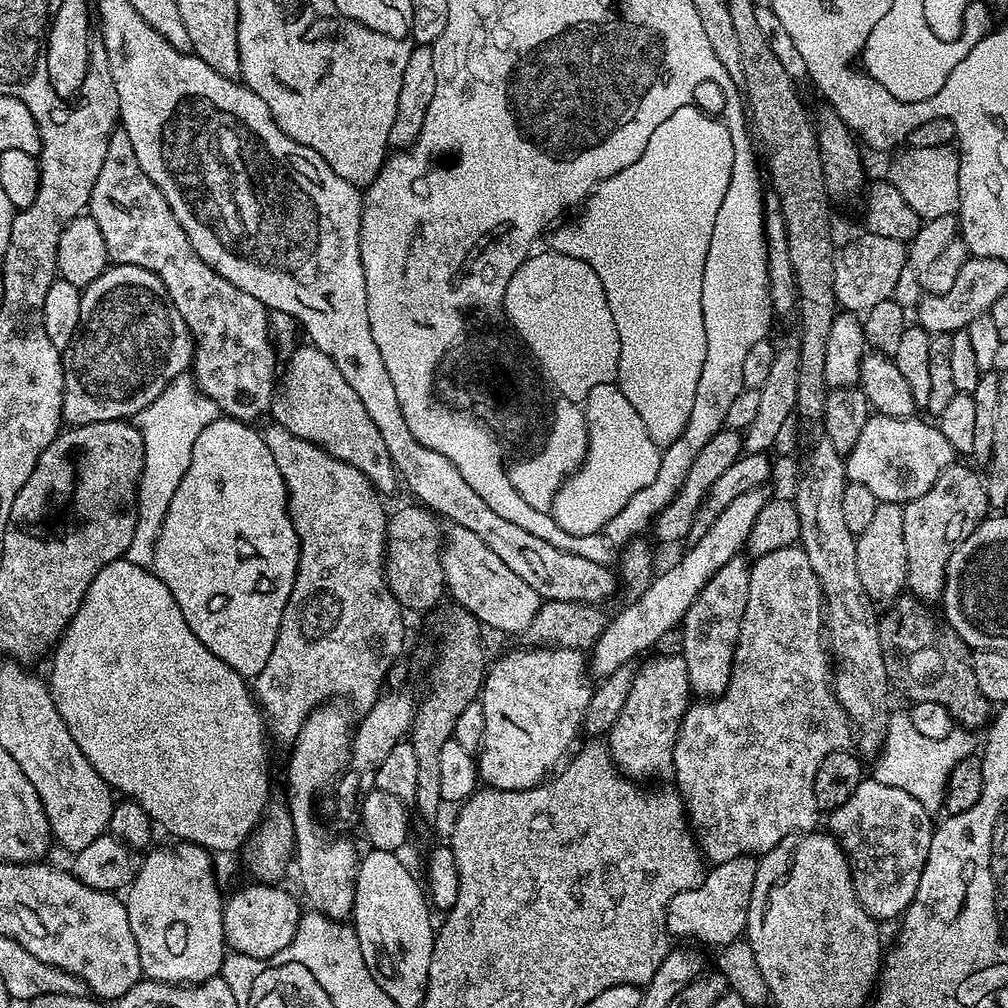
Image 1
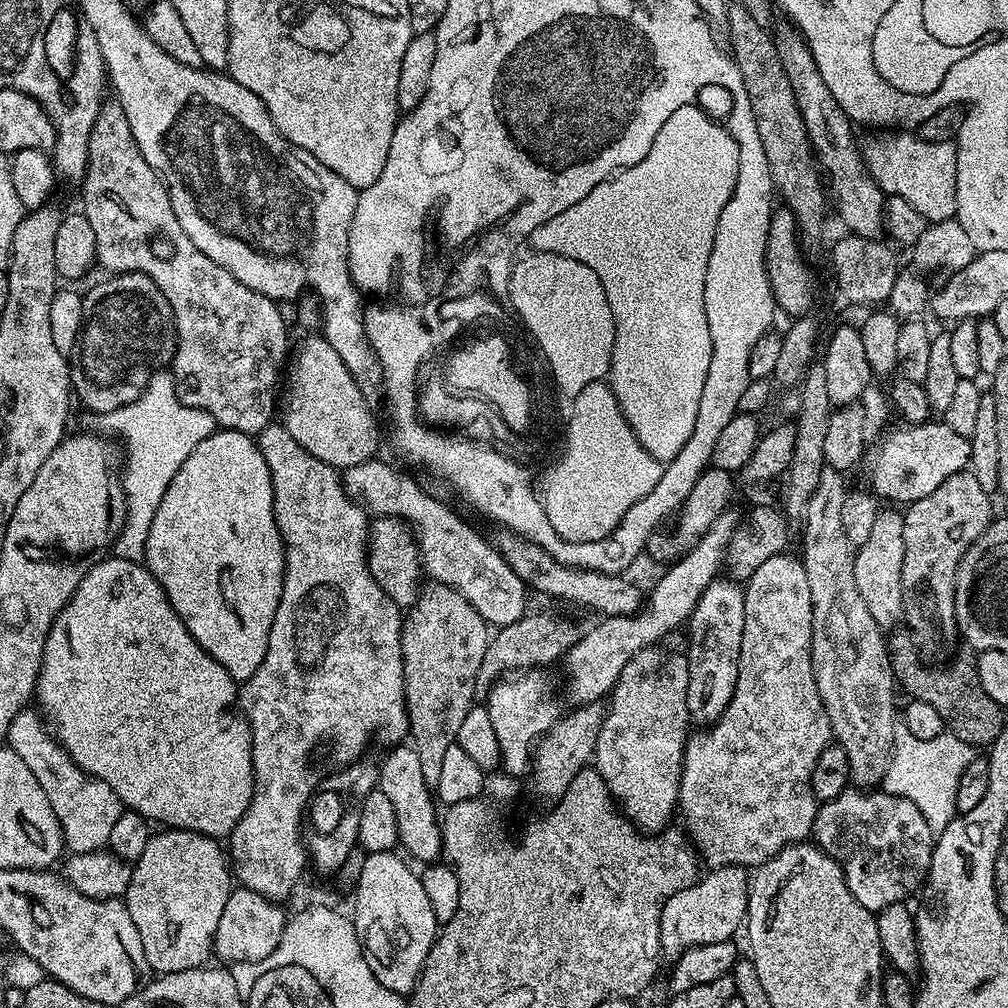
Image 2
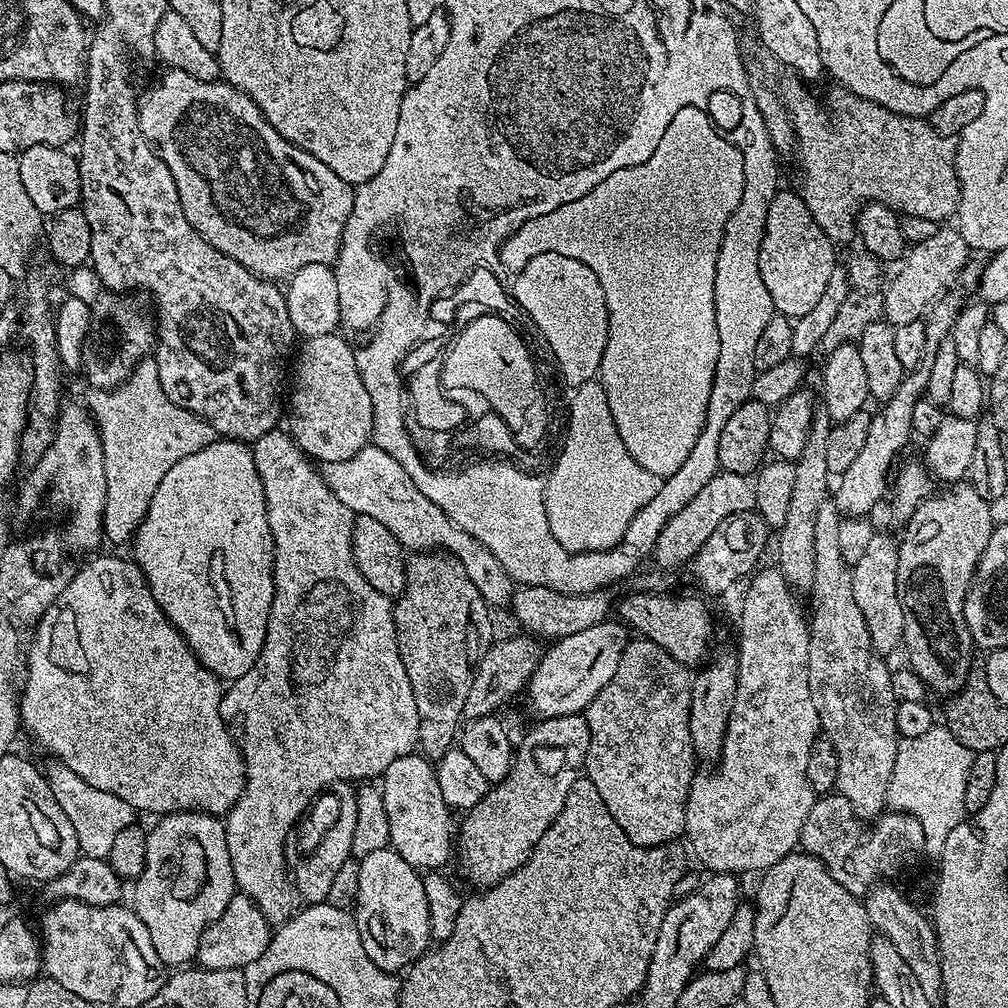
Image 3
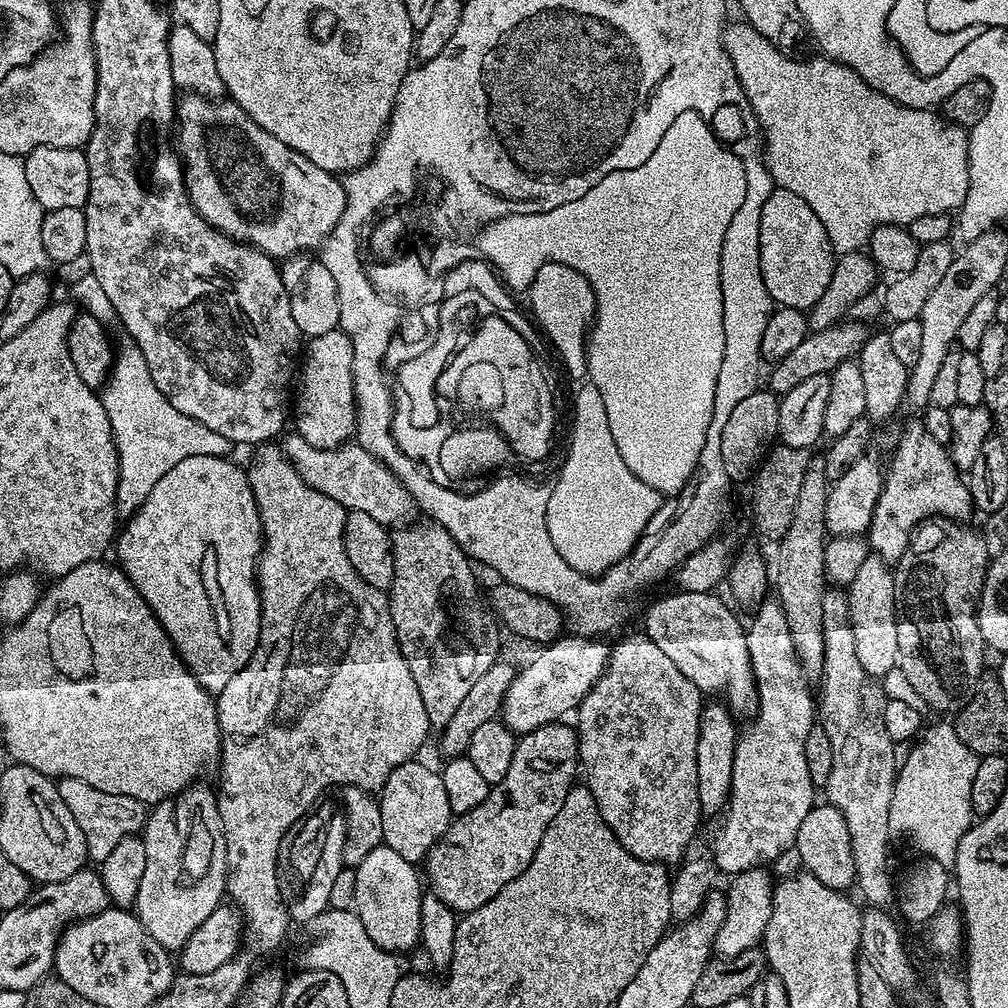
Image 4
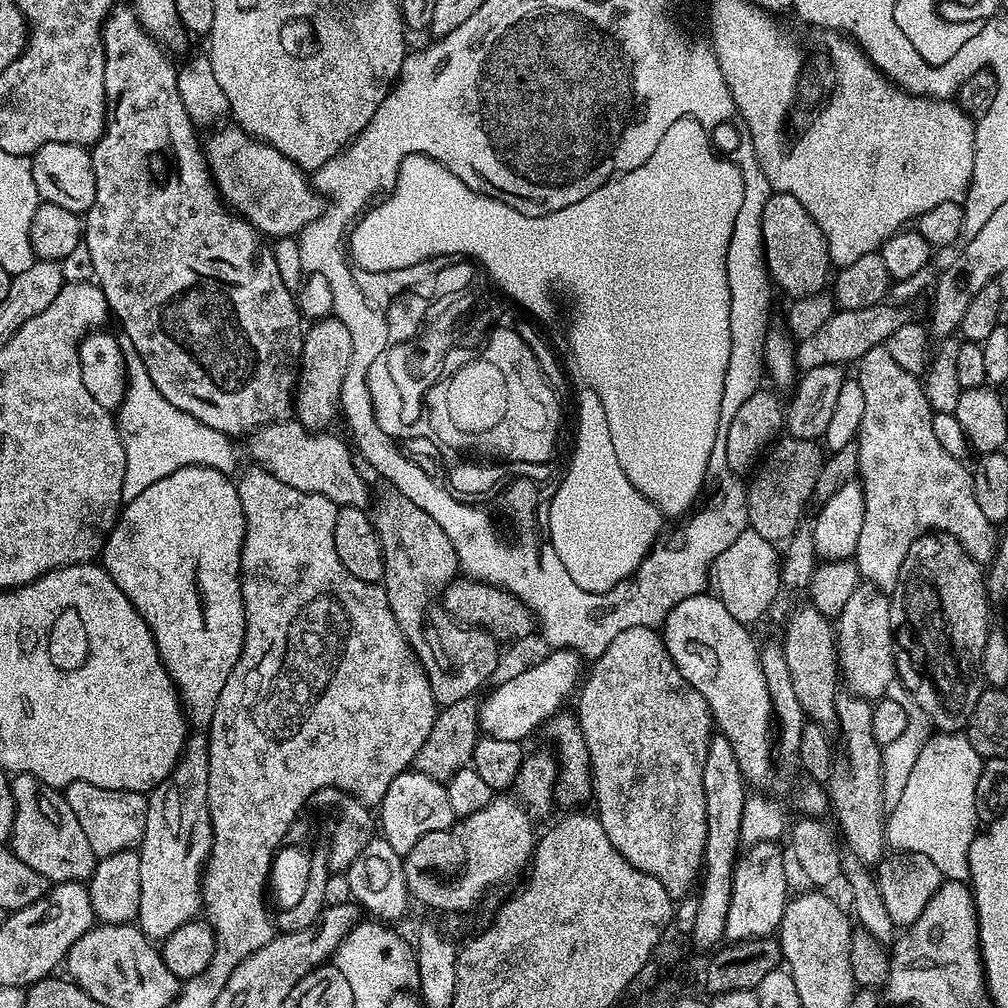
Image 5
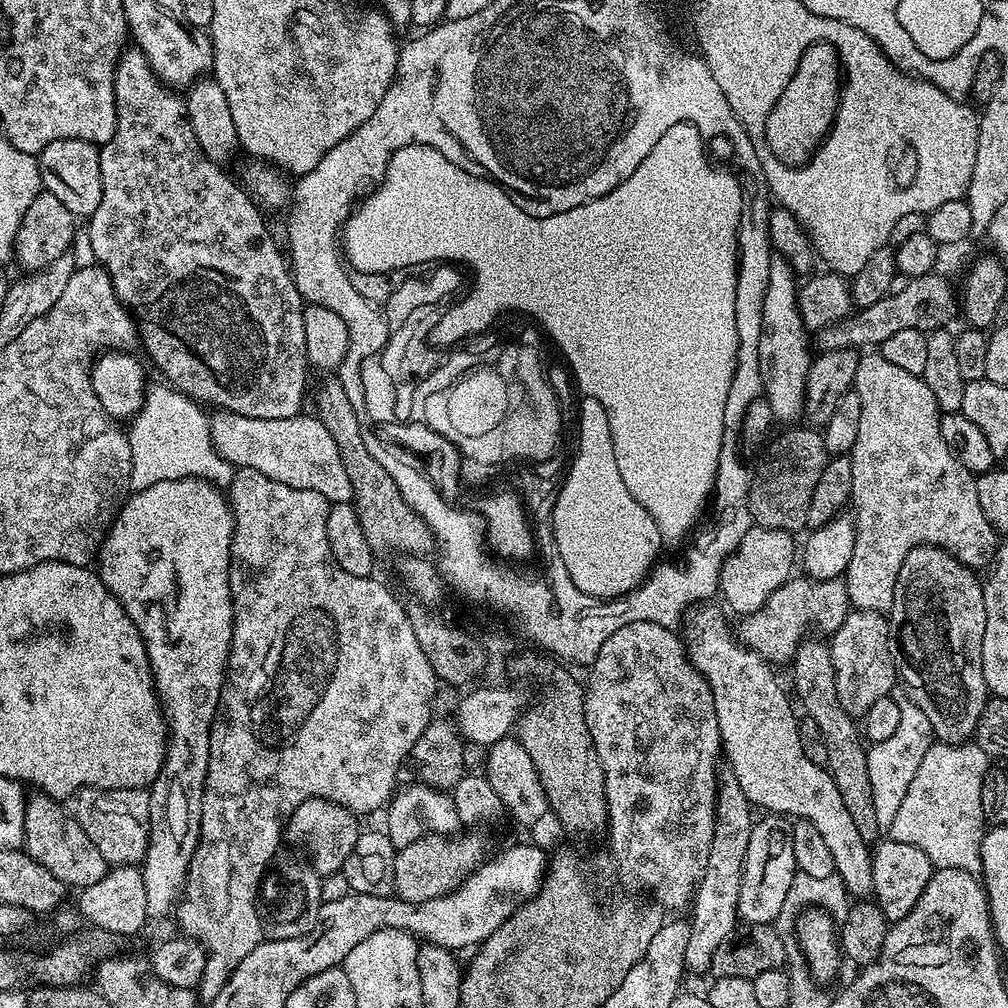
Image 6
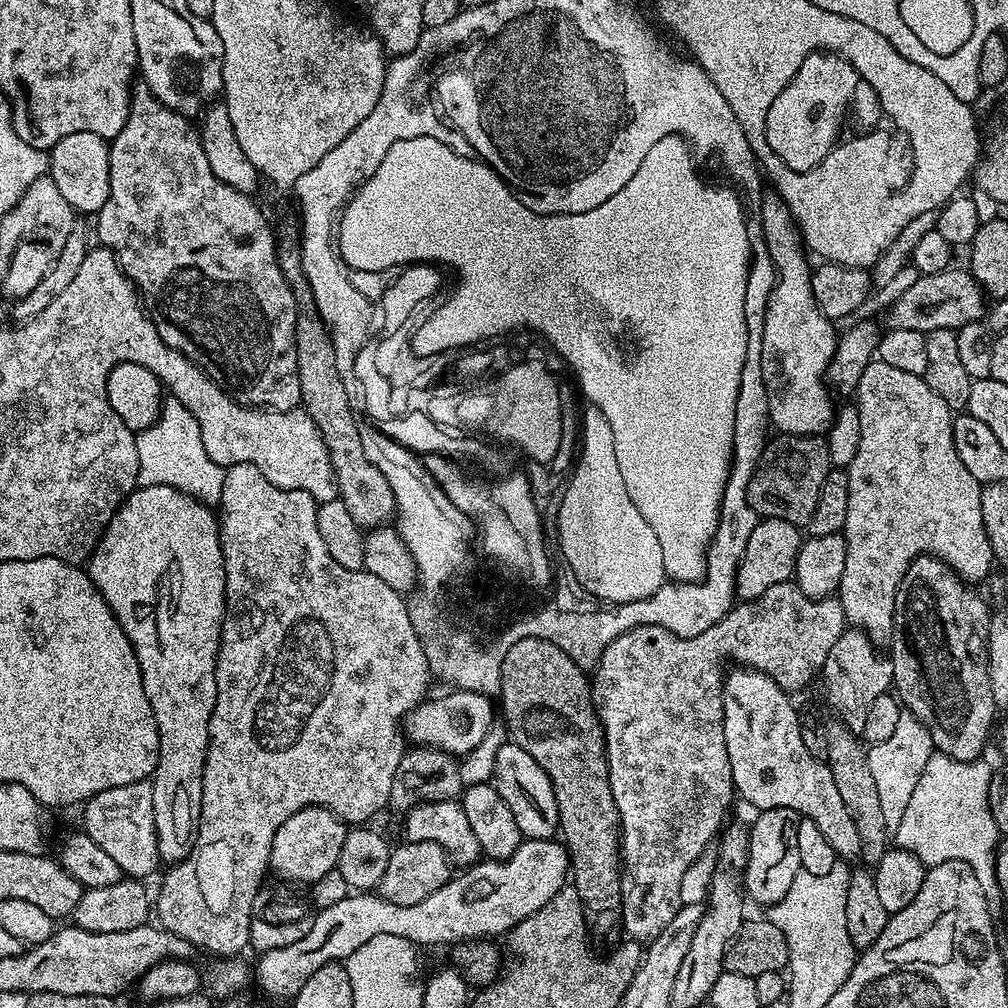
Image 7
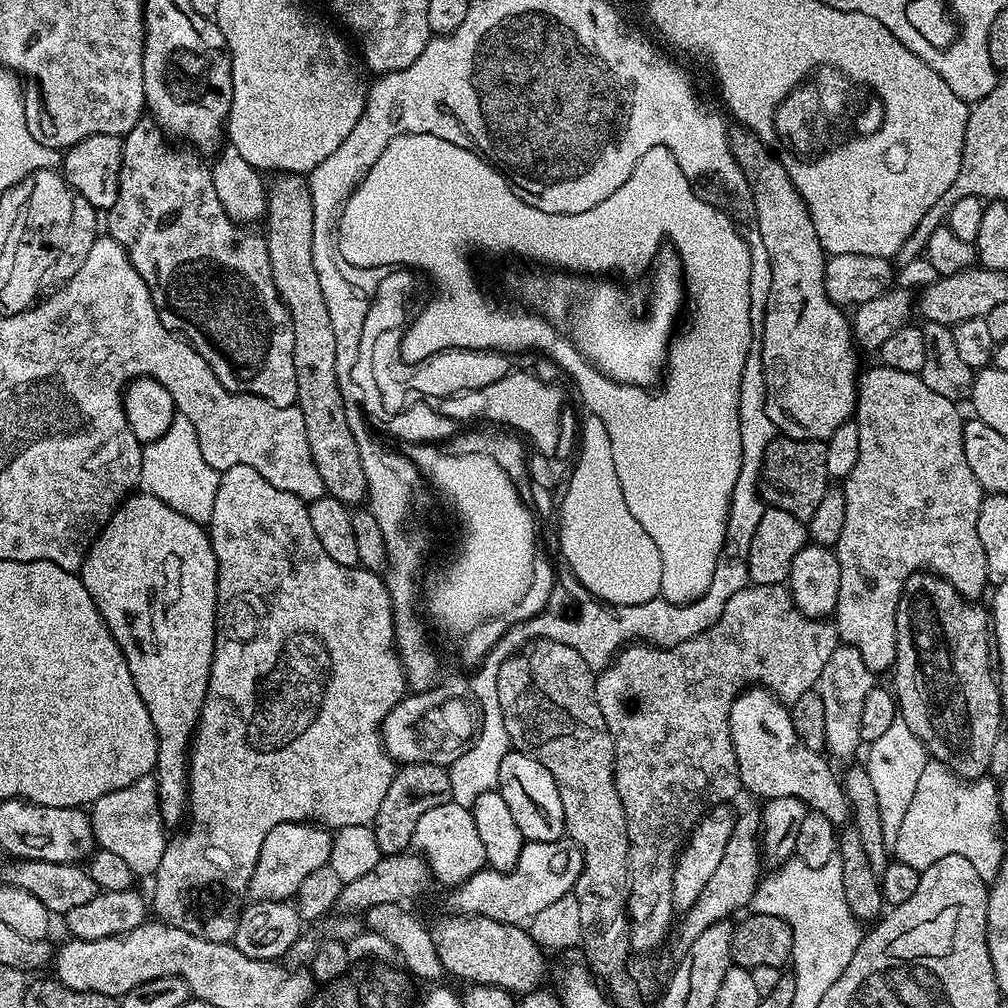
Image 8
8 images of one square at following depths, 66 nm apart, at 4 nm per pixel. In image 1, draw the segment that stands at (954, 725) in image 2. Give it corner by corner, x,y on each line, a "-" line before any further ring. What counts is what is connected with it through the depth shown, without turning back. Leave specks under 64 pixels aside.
911,594
897,596
894,603
885,608
888,609
885,612
883,609
878,620
878,638
882,646
882,662
886,662
886,674
891,687
895,691
897,688
902,695
909,696
909,701
938,702
938,706
946,706
959,727
969,730
979,730
980,727
983,729
993,715
994,705
986,698
986,694
982,694
982,690
978,690
978,682
972,669
973,649
947,623
941,622
938,616
936,621
935,614
928,609
931,607
925,601
917,600

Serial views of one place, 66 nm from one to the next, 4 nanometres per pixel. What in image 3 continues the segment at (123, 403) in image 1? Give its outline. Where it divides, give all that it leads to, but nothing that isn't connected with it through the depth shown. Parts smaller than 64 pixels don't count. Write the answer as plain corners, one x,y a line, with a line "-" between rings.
103,294
97,300
94,300
92,304
92,321
88,327
88,336
84,339
84,362
82,365
83,375
88,375
88,380
93,384
93,389
96,390
111,390
116,388
120,384
125,384
125,382
130,378
130,374
138,367
142,361
153,351
154,348
154,322
150,317
149,311
147,312
143,309
143,302
140,300
134,300
134,296
130,294

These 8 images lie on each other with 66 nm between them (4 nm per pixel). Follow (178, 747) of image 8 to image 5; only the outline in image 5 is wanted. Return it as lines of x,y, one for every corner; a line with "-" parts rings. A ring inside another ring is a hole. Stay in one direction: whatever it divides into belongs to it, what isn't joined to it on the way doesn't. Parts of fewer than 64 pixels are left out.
186,466
182,470
174,470
174,474
166,474
166,478
158,478
158,482
154,482
154,486
146,486
146,490
138,494
138,498
127,501
121,507
120,515
116,517
116,525
108,533
108,541
104,544
102,567
110,574
110,578
114,578
114,582
118,582
118,588
122,590
122,594
126,594
126,598
130,598
138,614
142,614
146,626
150,626
152,637
156,639
158,654
166,670
172,675
186,719
193,729
206,730
212,725
212,715
218,706
218,694
222,694
222,686
226,686
226,678
230,678
230,670
234,670
242,654
246,634
246,614
240,585
240,555
245,527
246,518
242,512
242,498
238,498
236,480
227,472
219,472
206,466
-
189,735
184,752
174,770
148,796
146,830
138,845
142,898
138,927
145,936
156,942
167,940
170,934
191,920
197,919
202,908
202,877
212,852
212,819
208,808
208,738
207,735

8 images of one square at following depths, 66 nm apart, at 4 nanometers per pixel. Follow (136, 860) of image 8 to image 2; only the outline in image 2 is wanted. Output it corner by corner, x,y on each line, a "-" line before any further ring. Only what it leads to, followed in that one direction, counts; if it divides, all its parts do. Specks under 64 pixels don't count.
21,710
10,722
6,741
7,747
16,749
16,753
30,766
38,786
50,801
50,808
60,823
64,835
64,846
69,853
99,852
108,848
108,839
117,824
122,811
118,794
110,790
106,782
88,775
74,762
74,758
65,750
50,731
45,717
39,711

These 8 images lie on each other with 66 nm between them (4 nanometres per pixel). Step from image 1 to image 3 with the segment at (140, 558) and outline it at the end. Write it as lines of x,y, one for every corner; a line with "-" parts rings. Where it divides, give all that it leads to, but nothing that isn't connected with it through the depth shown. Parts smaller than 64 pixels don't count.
148,358
136,367
125,384
97,391
95,395
90,403
90,415
100,431
106,470
104,540
128,546
146,518
150,498
158,482
162,482
162,474
166,474
174,462
186,458
186,454
210,446
218,434
201,416
179,408
166,398
158,382
156,365

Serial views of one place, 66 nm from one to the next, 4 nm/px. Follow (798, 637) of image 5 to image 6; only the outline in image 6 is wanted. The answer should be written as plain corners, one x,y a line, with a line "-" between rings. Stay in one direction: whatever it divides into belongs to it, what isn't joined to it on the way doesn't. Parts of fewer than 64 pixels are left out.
807,637
795,652
795,658
790,662
792,682
805,710
803,713
807,719
817,723
818,730
823,734
827,769
834,778
838,794
841,795
862,840
872,844
879,839
882,822
879,809
874,806
873,792
870,790
867,749
855,719
846,714
845,708
838,701
831,647
825,641
823,643
814,638
820,639

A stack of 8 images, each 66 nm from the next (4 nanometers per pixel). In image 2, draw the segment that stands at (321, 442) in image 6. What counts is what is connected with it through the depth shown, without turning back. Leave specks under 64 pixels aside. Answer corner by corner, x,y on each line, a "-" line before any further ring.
373,458
353,468
343,469
342,479
348,495
363,504
369,513
376,516
396,516
407,522
416,537
416,545
420,547
423,571
427,575
429,572
433,581
450,585
458,590
474,606
474,610
482,614
482,618
490,626
503,626
521,620
530,608
529,589
522,582
522,578
518,578
518,574
510,570
510,566
502,559
495,547
489,541
487,544
458,513
451,512
438,497
431,496
424,488
419,488
414,477
399,472
394,465
380,459

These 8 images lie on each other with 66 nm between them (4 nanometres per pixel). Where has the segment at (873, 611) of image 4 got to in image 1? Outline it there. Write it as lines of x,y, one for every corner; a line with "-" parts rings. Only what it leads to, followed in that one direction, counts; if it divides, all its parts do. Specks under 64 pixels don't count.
882,504
874,510
870,526
856,536
856,561
858,578
873,602
895,601
905,591
908,583
908,563
906,562
906,534
902,534
904,510
898,504

